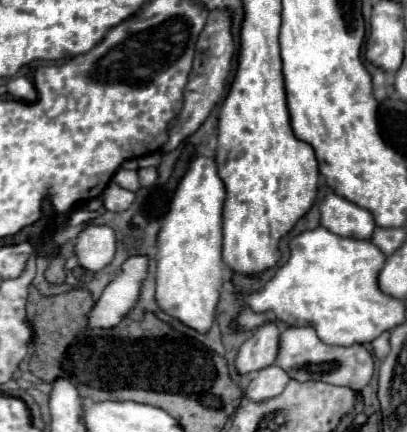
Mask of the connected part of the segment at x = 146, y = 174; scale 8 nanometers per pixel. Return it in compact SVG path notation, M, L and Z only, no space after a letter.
M152 166L152 168L140 168L138 176L140 176L142 186L152 186L156 182L156 178L158 178L158 168L156 166Z

